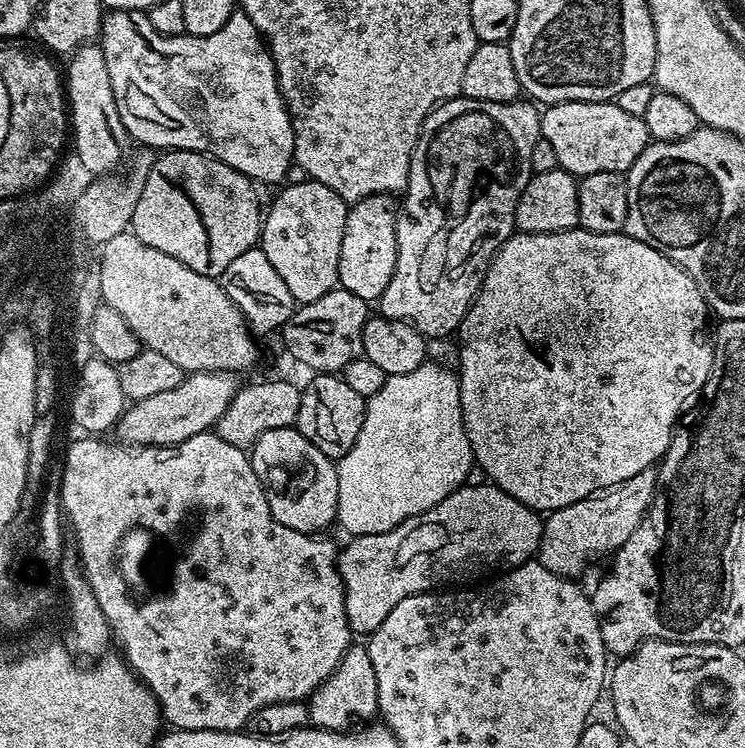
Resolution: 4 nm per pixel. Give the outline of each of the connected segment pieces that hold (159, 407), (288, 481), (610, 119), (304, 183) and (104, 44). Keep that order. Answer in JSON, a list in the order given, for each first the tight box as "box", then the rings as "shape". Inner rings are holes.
[{"box":[114,372,238,446],"shape":[[[194,372],[185,375],[174,390],[153,394],[151,398],[129,403],[114,426],[119,439],[128,446],[167,446],[181,444],[194,434],[213,429],[226,414],[238,387],[237,377],[231,372]]]},{"box":[250,426,338,534],"shape":[[[293,426],[282,430],[266,430],[250,449],[254,474],[264,487],[270,502],[270,514],[290,526],[290,530],[311,534],[323,533],[323,528],[336,524],[338,510],[338,474],[336,464],[314,442],[310,442]]]},{"box":[540,100,650,178],"shape":[[[571,100],[543,109],[540,135],[558,154],[558,165],[579,178],[599,172],[623,172],[634,166],[638,154],[650,143],[642,116],[626,114],[614,102]]]},{"box":[258,178,349,305],"shape":[[[300,178],[297,184],[287,184],[279,189],[281,192],[273,198],[272,205],[269,208],[267,205],[263,213],[258,246],[264,251],[266,258],[270,258],[270,266],[278,270],[282,282],[286,282],[297,305],[309,304],[314,302],[314,298],[322,298],[322,294],[337,287],[342,234],[346,226],[349,205],[341,196],[334,194],[330,186],[322,186],[322,182],[317,180]]]},{"box":[98,11,294,185],"shape":[[[109,11],[98,43],[106,58],[120,121],[135,143],[155,150],[202,152],[261,185],[279,185],[285,179],[288,167],[294,164],[292,118],[280,93],[272,53],[244,11],[233,12],[222,30],[205,36],[163,36],[150,26],[147,12]]]}]

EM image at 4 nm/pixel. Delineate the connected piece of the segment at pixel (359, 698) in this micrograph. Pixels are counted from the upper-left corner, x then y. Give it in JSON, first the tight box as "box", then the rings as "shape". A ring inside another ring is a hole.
{"box":[306,643,378,732],"shape":[[[353,643],[330,678],[314,689],[306,703],[309,721],[327,732],[342,732],[361,722],[371,721],[378,712],[378,682],[374,679],[374,666],[370,663],[367,647],[363,643]]]}

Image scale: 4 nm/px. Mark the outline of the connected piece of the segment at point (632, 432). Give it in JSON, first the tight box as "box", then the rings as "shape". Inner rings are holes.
{"box":[458,227,713,514],"shape":[[[575,227],[569,232],[551,232],[550,234],[530,234],[529,232],[517,231],[506,243],[502,244],[499,250],[491,257],[492,265],[487,265],[484,281],[480,283],[480,291],[476,293],[475,300],[468,305],[468,312],[459,326],[458,337],[460,336],[460,368],[458,367],[458,379],[460,381],[460,401],[462,402],[462,418],[464,419],[464,429],[466,438],[470,438],[472,447],[472,459],[477,469],[481,468],[485,472],[487,479],[495,484],[497,488],[518,498],[527,508],[532,508],[541,514],[547,514],[558,510],[562,506],[570,506],[579,500],[586,500],[590,496],[597,495],[605,490],[611,490],[616,484],[626,482],[626,478],[634,478],[642,470],[659,465],[664,459],[666,450],[672,441],[672,433],[681,419],[682,413],[688,404],[697,399],[704,391],[704,383],[712,369],[712,345],[713,337],[710,335],[710,324],[708,328],[708,316],[710,309],[704,296],[698,290],[694,278],[686,274],[670,258],[666,258],[658,250],[646,246],[646,242],[638,242],[638,238],[626,236],[623,232],[614,234],[594,234],[587,232],[585,228]]]}

